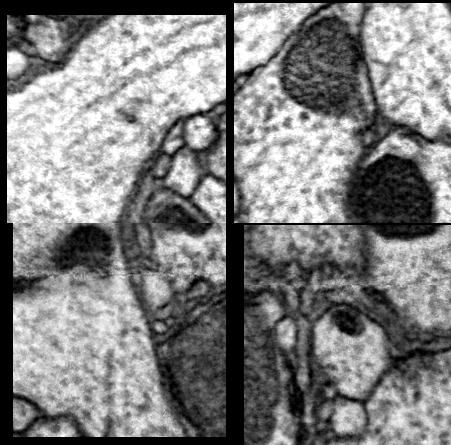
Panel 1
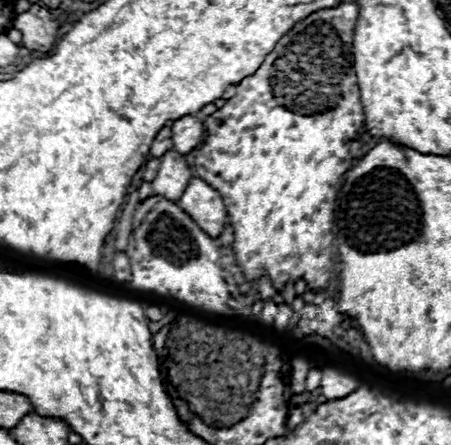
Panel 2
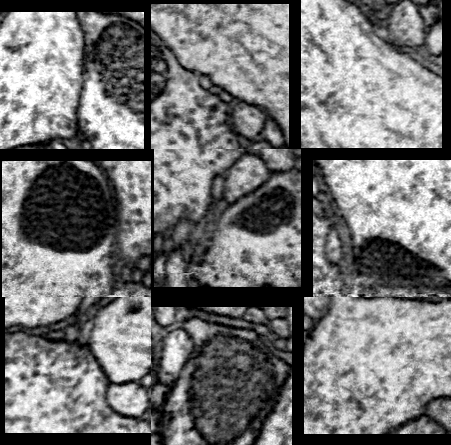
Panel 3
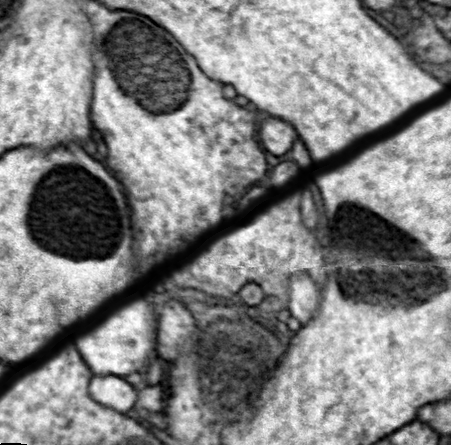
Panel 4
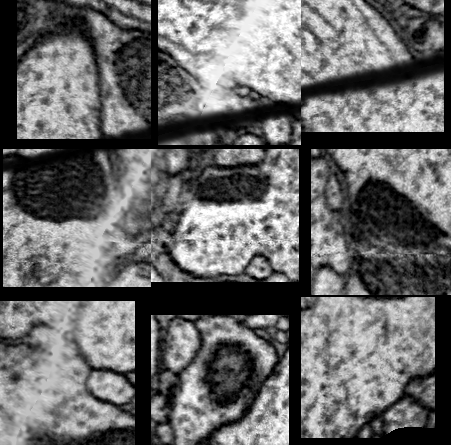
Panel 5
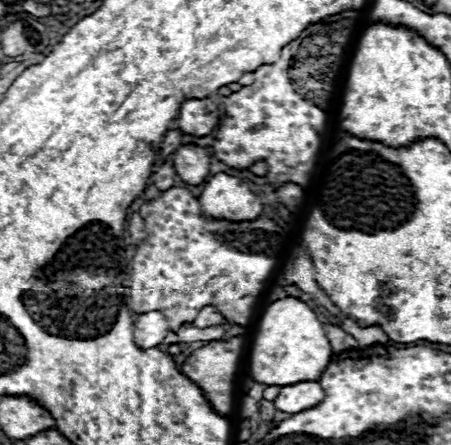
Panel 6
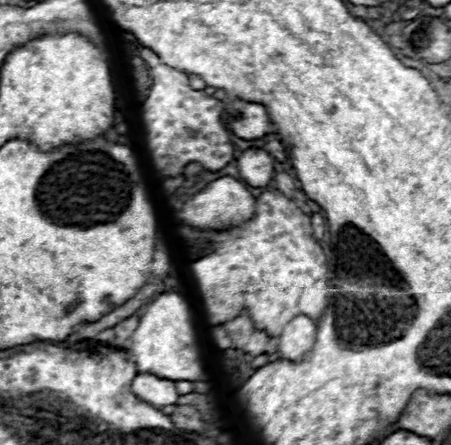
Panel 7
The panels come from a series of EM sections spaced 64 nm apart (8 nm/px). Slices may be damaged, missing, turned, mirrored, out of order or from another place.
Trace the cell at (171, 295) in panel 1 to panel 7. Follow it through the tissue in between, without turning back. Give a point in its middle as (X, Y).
(299, 339)

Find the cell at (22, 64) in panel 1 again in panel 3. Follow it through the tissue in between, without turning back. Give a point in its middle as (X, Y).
(437, 41)

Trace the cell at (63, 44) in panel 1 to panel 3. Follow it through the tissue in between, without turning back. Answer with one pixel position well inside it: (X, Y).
(406, 24)

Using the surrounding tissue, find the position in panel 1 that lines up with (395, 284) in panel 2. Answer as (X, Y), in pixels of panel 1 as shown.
(418, 269)

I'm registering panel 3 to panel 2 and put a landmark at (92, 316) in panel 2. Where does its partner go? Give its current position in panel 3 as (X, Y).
(369, 330)

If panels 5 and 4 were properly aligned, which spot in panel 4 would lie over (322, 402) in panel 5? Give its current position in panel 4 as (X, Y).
(330, 419)

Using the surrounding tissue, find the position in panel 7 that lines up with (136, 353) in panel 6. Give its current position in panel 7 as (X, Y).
(300, 362)

